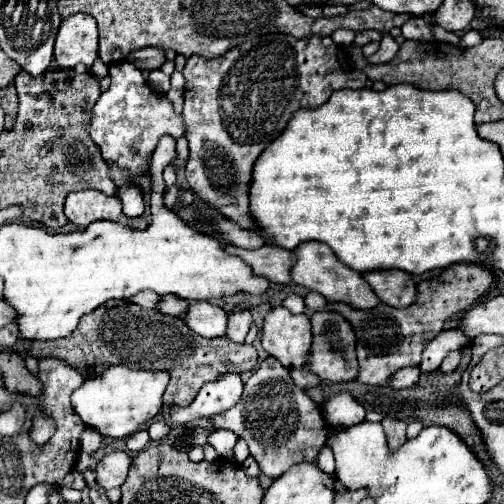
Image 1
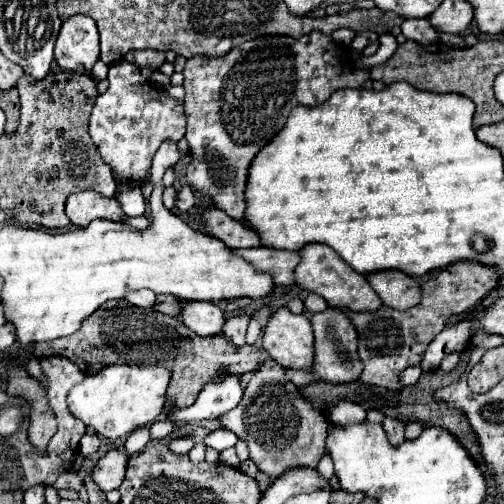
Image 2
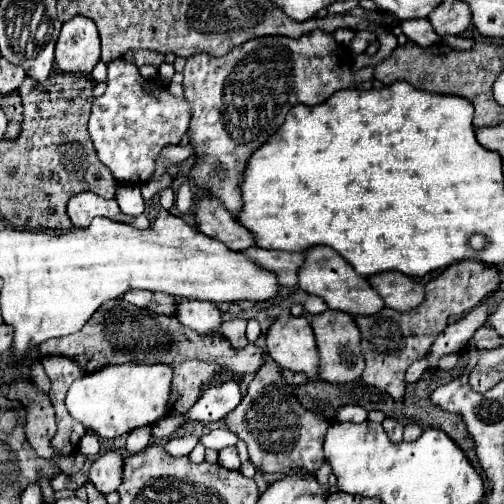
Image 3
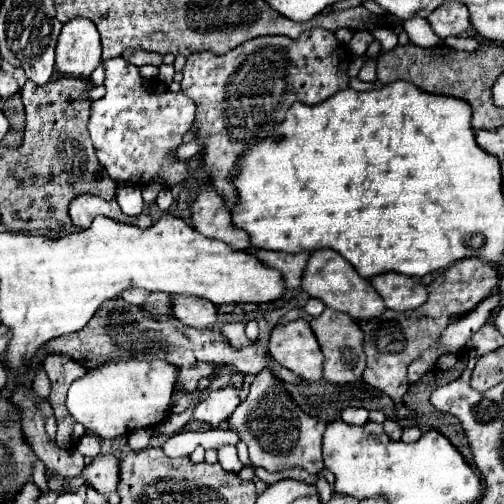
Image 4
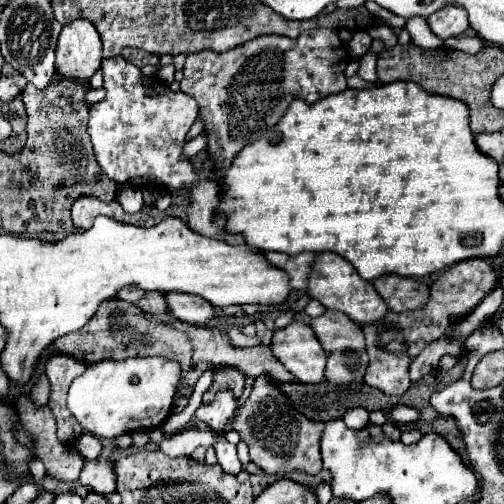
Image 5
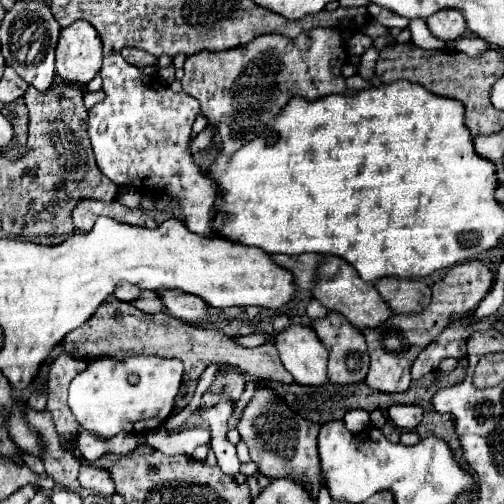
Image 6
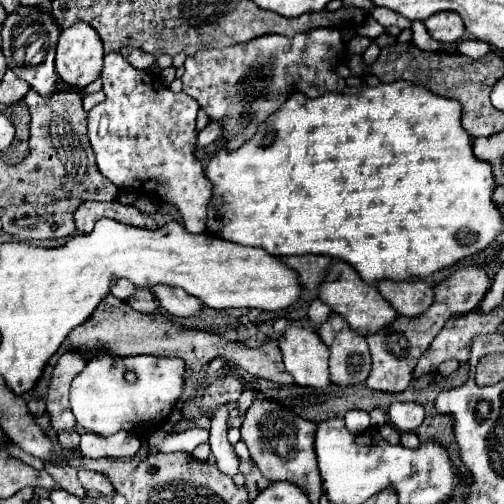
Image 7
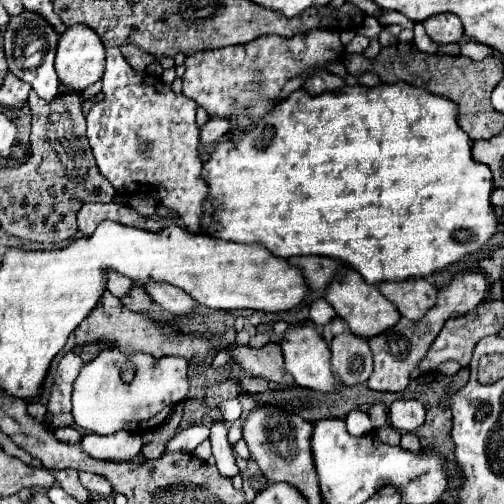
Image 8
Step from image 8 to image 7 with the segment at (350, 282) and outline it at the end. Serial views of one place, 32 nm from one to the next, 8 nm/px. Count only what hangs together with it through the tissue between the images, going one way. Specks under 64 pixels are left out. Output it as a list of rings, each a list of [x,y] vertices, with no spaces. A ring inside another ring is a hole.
[[[334,260],[332,270],[328,272],[328,278],[320,288],[320,300],[328,304],[336,314],[340,314],[350,324],[350,328],[356,328],[356,332],[360,332],[362,336],[378,332],[378,328],[392,324],[392,320],[396,320],[398,316],[398,312],[382,298],[374,284],[364,282],[350,264],[340,260]]]

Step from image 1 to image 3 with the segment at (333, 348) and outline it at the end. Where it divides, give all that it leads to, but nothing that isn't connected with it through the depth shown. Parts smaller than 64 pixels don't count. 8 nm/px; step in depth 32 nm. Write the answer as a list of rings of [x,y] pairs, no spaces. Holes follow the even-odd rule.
[[[326,310],[312,318],[312,330],[318,342],[320,350],[320,376],[326,382],[332,384],[346,384],[360,380],[360,374],[364,370],[364,356],[360,350],[360,330],[356,328],[356,322],[350,314],[338,312],[338,310]]]

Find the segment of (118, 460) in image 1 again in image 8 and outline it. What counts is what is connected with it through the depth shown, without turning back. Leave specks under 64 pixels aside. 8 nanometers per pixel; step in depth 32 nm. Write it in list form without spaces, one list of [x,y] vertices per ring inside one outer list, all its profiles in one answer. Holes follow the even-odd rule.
[[[80,472],[80,482],[82,482],[82,486],[90,488],[90,492],[96,492],[104,498],[112,494],[112,486],[108,484],[108,480],[104,480],[104,476],[96,476],[96,474],[90,474],[90,472]]]

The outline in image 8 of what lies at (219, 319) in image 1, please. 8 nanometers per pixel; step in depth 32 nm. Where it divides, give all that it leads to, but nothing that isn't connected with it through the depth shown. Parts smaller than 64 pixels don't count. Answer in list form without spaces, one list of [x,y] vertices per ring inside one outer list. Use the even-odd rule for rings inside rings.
[[[160,282],[146,284],[144,290],[152,298],[152,302],[160,304],[164,310],[168,310],[168,312],[172,312],[176,316],[184,316],[184,314],[192,312],[192,308],[196,306],[196,300],[192,300],[180,288],[170,286],[170,284],[160,284]]]

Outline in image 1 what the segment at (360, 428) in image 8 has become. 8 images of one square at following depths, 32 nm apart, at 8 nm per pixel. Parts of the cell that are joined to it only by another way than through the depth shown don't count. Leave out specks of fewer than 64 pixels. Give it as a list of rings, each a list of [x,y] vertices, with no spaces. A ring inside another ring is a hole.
[[[340,392],[324,404],[324,418],[330,428],[348,428],[364,422],[366,410],[348,392]]]

